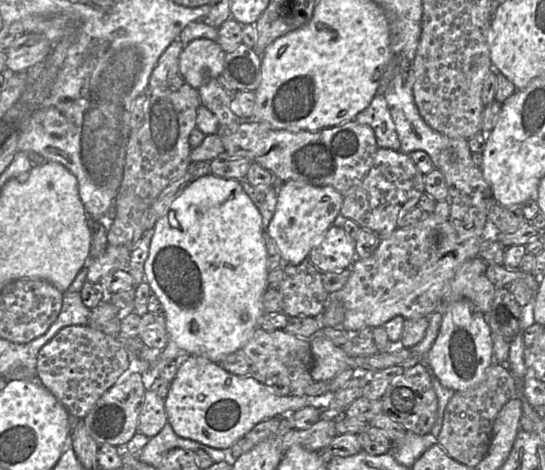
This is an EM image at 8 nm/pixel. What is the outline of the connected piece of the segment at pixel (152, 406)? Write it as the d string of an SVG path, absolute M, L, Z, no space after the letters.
M148 388L144 393L139 414L138 431L151 438L158 434L166 423L164 399Z

